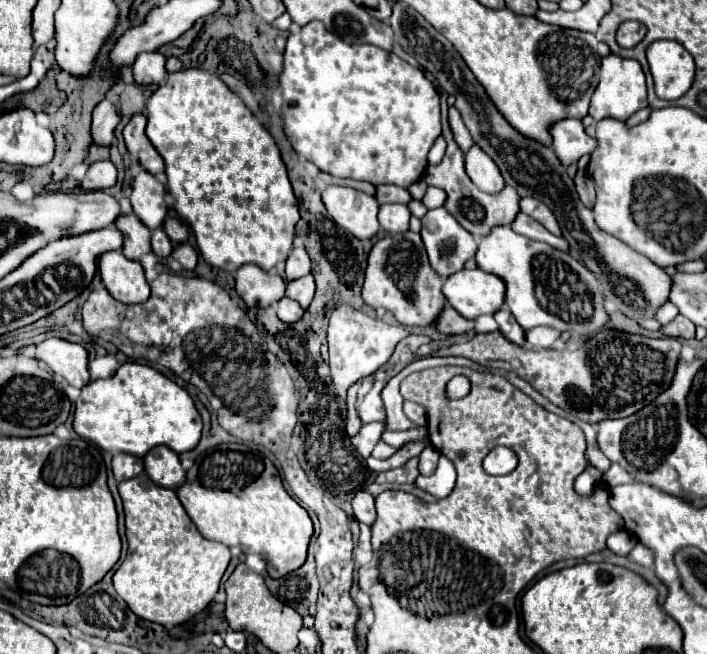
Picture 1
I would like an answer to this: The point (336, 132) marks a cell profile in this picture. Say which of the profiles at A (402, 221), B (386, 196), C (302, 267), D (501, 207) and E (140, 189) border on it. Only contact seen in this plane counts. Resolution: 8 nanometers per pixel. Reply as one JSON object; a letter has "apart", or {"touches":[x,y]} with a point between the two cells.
{"A":"apart","B":{"touches":[389,184]},"C":"apart","D":{"touches":[439,105]},"E":"apart"}

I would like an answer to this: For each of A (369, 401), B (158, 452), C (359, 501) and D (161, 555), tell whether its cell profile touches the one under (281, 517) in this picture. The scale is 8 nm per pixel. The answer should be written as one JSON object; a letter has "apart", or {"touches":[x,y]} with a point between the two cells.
{"A":"apart","B":{"touches":[184,482]},"C":"apart","D":{"touches":[195,525]}}

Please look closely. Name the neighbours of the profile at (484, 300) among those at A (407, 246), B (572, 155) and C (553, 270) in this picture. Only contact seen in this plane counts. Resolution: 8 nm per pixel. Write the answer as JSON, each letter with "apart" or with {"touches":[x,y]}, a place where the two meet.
{"A":{"touches":[443,292]},"B":"apart","C":{"touches":[498,277]}}

